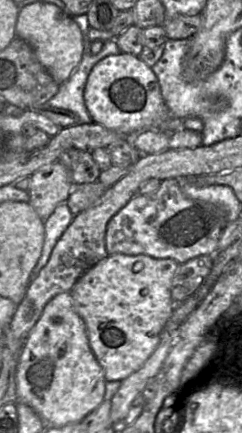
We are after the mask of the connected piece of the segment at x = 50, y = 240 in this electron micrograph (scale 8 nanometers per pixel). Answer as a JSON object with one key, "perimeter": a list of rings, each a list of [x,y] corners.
{"perimeter":[[[63,202],[60,203],[49,218],[44,221],[45,239],[42,254],[30,275],[30,283],[37,278],[41,270],[49,261],[56,243],[66,231],[73,218],[74,215],[68,207],[67,202]]]}

